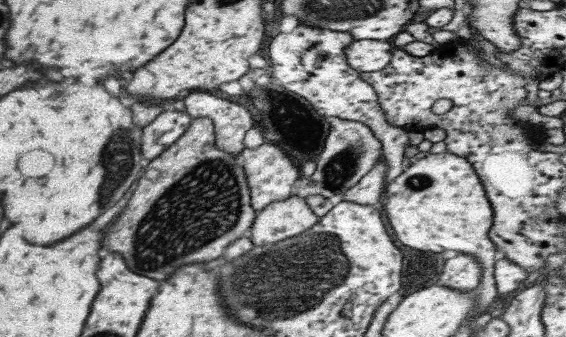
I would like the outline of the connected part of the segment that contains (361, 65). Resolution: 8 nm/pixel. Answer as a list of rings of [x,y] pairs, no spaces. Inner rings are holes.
[[[357,40],[343,48],[343,53],[349,67],[359,72],[373,72],[387,65],[392,49],[389,40]]]

